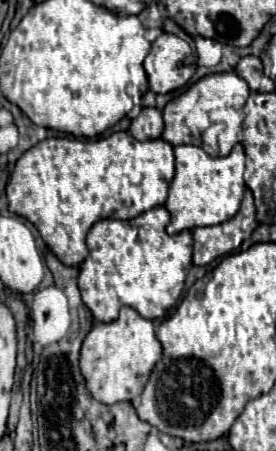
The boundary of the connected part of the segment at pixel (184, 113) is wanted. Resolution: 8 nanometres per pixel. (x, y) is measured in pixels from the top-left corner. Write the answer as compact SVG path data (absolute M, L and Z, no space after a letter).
M235 71L231 73L213 73L205 75L197 83L193 83L181 97L169 101L163 107L163 121L165 121L165 131L161 139L169 141L171 145L183 145L183 143L197 143L197 135L205 131L211 123L223 121L227 127L233 129L235 135L239 135L241 123L243 123L243 107L249 97L249 85L245 79L241 79Z

